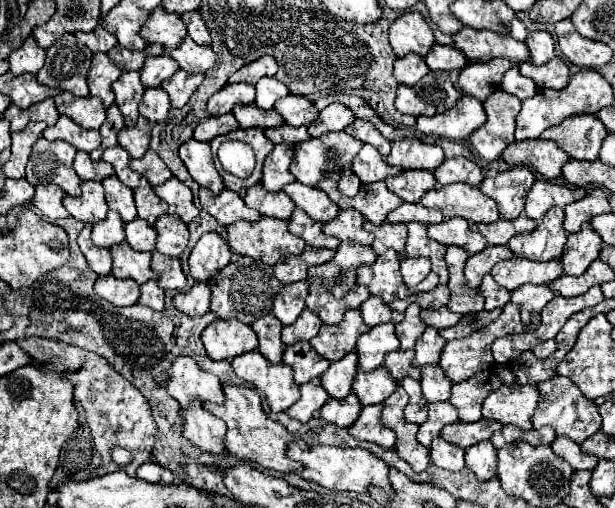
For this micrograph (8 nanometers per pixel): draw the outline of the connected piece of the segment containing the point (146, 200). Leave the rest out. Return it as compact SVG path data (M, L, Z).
M140 179L140 185L134 189L134 201L138 207L138 217L148 221L148 225L154 225L156 219L160 219L168 205L154 193L152 185L148 183L148 179Z

